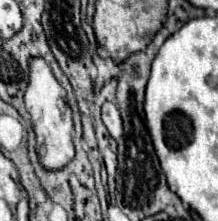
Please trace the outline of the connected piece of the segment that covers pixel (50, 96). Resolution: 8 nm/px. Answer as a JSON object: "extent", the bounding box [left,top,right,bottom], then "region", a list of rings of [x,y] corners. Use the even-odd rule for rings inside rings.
{"extent":[24,56,74,170],"region":[[[30,56],[28,58],[28,68],[30,68],[30,78],[28,78],[28,88],[24,92],[24,102],[26,110],[30,114],[34,132],[36,132],[36,142],[38,142],[38,156],[44,168],[48,170],[58,170],[66,166],[72,156],[74,156],[74,126],[72,126],[72,110],[66,102],[66,92],[60,86],[60,82],[54,78],[48,62],[40,56]]]}

